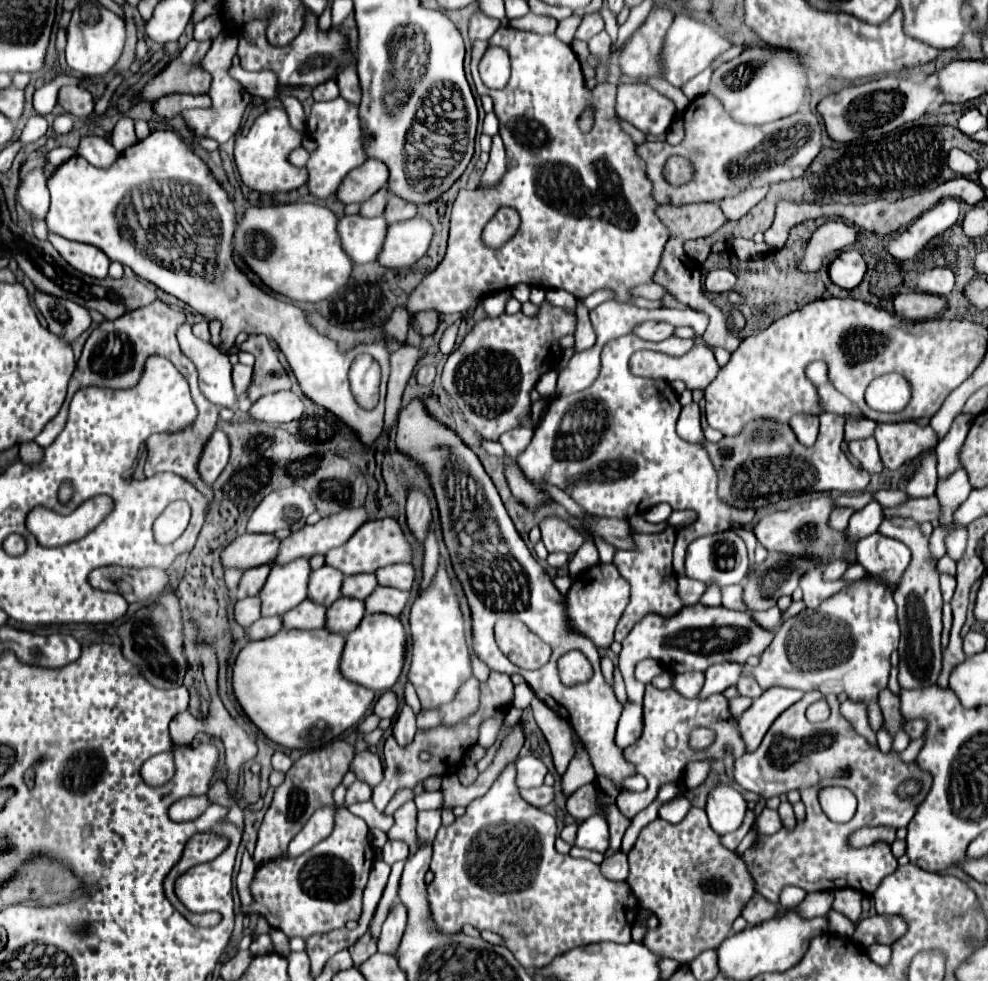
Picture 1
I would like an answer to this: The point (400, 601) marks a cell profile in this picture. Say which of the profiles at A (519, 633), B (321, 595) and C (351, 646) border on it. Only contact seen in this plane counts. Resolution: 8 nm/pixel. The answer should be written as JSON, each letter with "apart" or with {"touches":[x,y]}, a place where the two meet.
{"A":"apart","B":"apart","C":{"touches":[382,612]}}

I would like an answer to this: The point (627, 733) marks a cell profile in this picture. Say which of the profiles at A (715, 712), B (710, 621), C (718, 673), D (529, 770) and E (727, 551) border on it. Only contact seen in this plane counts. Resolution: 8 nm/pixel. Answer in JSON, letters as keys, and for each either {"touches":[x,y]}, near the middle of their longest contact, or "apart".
{"A":{"touches":[641,731]},"B":{"touches":[635,703]},"C":"apart","D":"apart","E":"apart"}

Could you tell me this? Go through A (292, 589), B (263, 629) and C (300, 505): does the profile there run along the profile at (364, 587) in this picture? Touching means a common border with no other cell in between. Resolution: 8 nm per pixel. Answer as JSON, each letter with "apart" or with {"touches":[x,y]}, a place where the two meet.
{"A":"apart","B":"apart","C":"apart"}

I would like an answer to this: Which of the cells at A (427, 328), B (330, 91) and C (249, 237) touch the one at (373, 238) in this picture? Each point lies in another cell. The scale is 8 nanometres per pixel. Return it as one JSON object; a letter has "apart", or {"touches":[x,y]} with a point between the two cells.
{"A":"apart","B":"apart","C":{"touches":[342,246]}}

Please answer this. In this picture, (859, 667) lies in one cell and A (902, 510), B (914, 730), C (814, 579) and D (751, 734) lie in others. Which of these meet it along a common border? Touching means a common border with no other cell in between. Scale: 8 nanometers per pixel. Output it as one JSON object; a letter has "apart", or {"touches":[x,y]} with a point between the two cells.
{"A":"apart","B":"apart","C":{"touches":[829,597]},"D":{"touches":[786,687]}}

